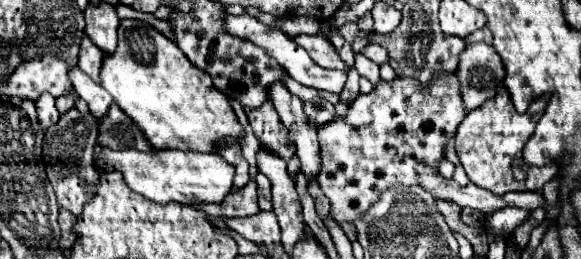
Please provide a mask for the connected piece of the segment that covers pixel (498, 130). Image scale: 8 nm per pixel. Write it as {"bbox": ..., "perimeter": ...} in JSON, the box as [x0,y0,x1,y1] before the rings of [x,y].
{"bbox":[454,84,558,196],"perimeter":[[[500,84],[498,92],[494,98],[490,98],[488,102],[484,102],[480,108],[472,110],[460,124],[454,140],[456,140],[456,154],[460,158],[460,164],[464,166],[468,178],[472,184],[482,186],[498,196],[506,194],[506,192],[524,192],[524,190],[534,190],[540,192],[542,186],[546,182],[550,182],[556,174],[558,168],[556,164],[548,164],[548,166],[524,166],[526,170],[526,178],[522,182],[518,182],[512,176],[512,160],[514,158],[522,158],[522,150],[524,144],[528,142],[528,138],[532,136],[540,116],[544,114],[544,108],[548,106],[548,98],[550,96],[540,96],[536,98],[528,110],[524,114],[518,114],[508,90]]]}

